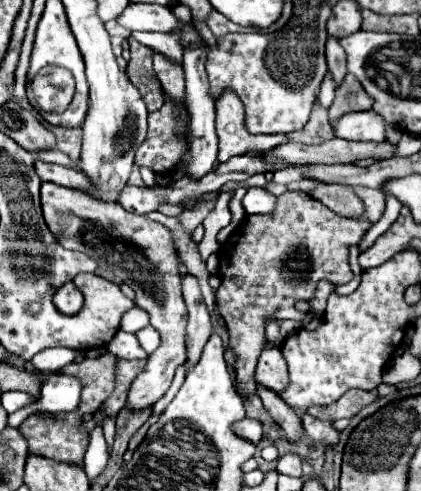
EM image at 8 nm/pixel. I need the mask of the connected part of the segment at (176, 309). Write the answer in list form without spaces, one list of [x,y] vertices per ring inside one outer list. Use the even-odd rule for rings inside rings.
[[[42,183],[40,187],[42,197],[42,211],[46,225],[52,229],[56,239],[72,251],[86,253],[88,257],[94,257],[104,271],[112,273],[116,281],[122,281],[130,285],[136,291],[136,305],[148,311],[150,325],[160,333],[162,343],[160,347],[148,357],[146,369],[134,379],[132,389],[128,393],[128,407],[130,409],[144,409],[156,403],[170,387],[172,377],[180,365],[186,363],[186,323],[188,313],[182,299],[182,287],[180,287],[180,271],[178,271],[178,249],[174,245],[172,231],[156,221],[146,221],[148,237],[144,245],[136,243],[136,215],[122,213],[124,209],[112,207],[114,203],[92,199],[90,195],[68,189],[56,183]],[[96,211],[98,213],[98,225],[96,225]],[[102,211],[120,211],[118,219],[114,219],[114,225],[106,223],[104,213],[104,225],[102,225]]]

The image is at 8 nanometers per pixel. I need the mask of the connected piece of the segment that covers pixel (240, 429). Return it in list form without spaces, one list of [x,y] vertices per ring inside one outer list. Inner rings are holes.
[[[244,419],[244,421],[238,421],[238,425],[234,427],[236,433],[240,433],[240,437],[244,439],[252,439],[252,441],[260,441],[262,439],[262,427],[258,421],[254,419]]]

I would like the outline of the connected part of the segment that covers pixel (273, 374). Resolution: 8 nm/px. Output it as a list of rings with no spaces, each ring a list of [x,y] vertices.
[[[276,347],[264,349],[264,353],[260,355],[258,365],[256,365],[256,383],[276,389],[278,393],[288,389],[288,385],[290,385],[288,367],[286,367],[286,361],[284,361],[280,349],[276,349]]]

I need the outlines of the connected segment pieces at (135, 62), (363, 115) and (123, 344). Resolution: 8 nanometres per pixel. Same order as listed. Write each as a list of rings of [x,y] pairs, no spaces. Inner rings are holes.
[[[130,41],[130,61],[128,61],[128,77],[130,81],[140,89],[144,103],[150,111],[160,109],[160,81],[156,79],[154,67],[152,67],[152,49],[134,41]]]
[[[372,109],[348,113],[334,123],[334,135],[352,141],[384,141],[386,121]]]
[[[118,330],[106,348],[113,355],[126,360],[145,359],[148,357],[148,354],[140,346],[135,334],[122,330]]]

